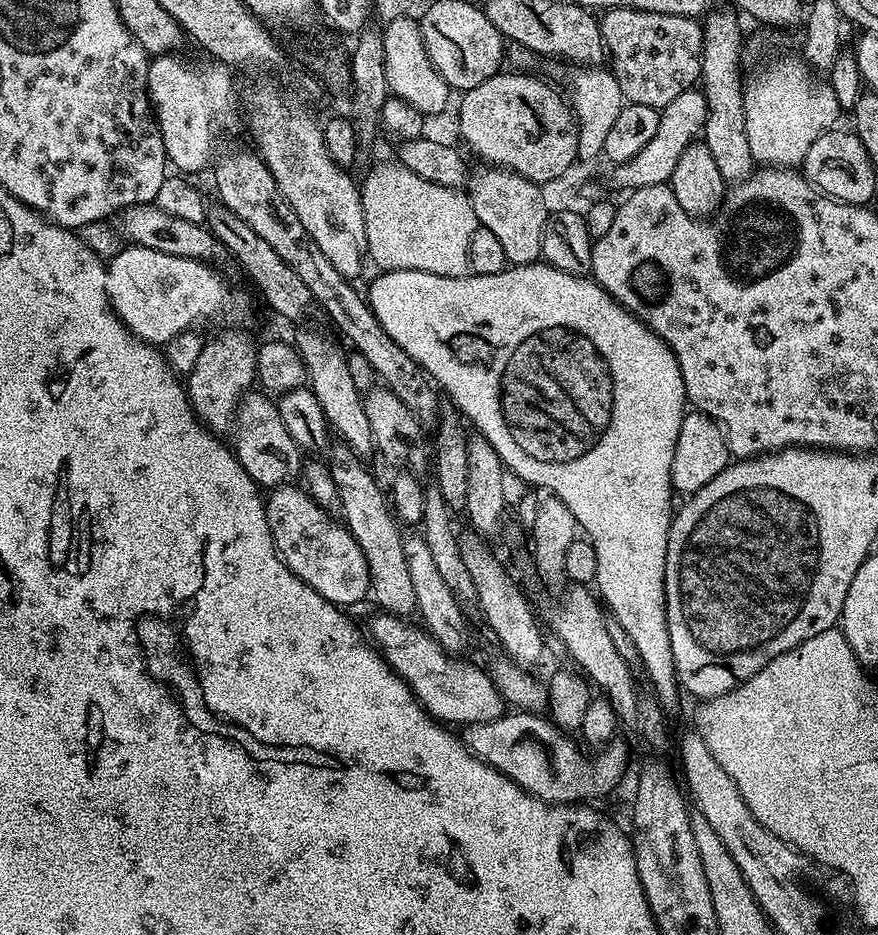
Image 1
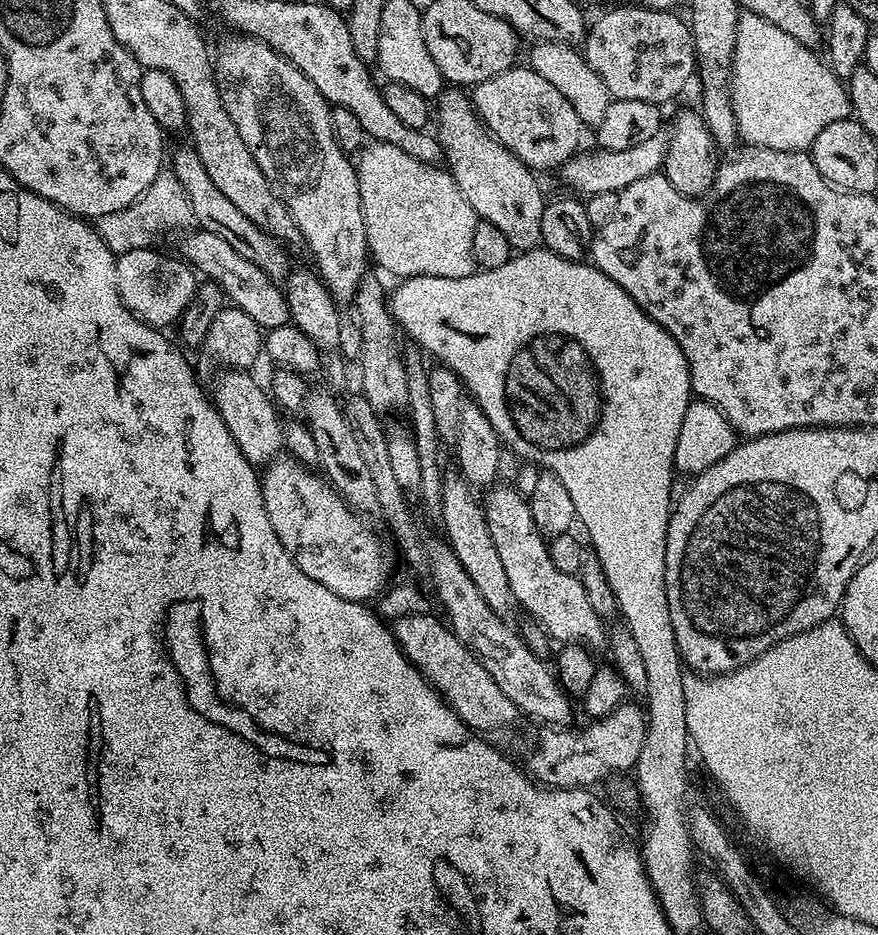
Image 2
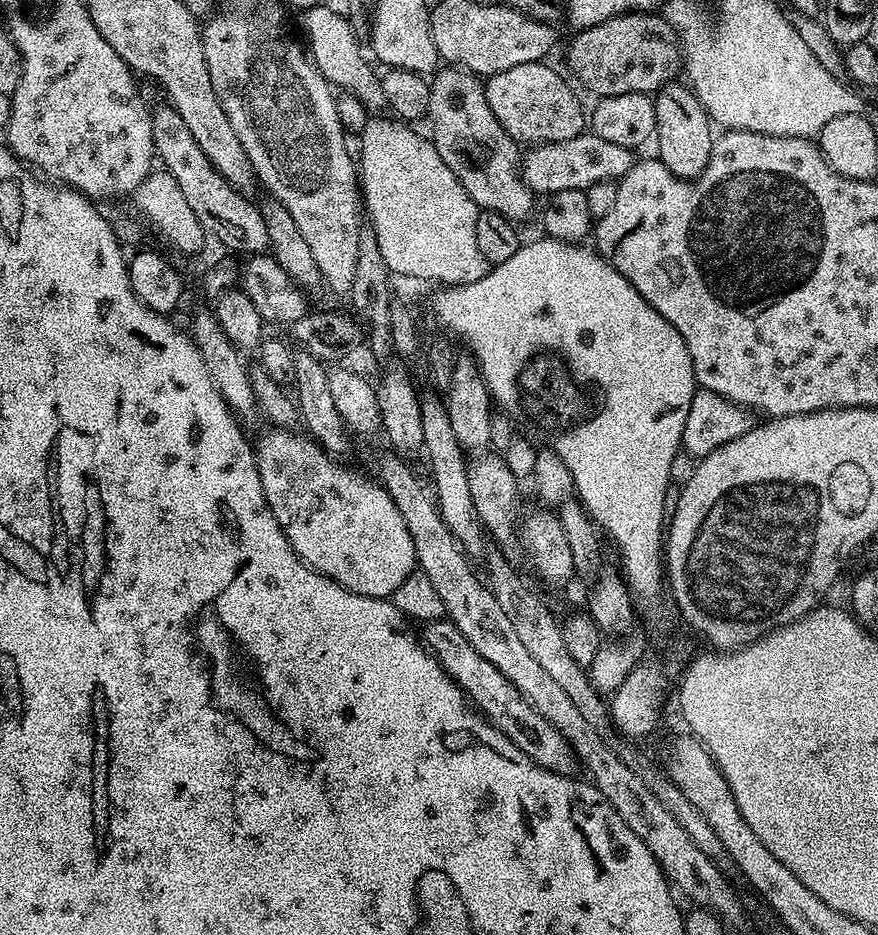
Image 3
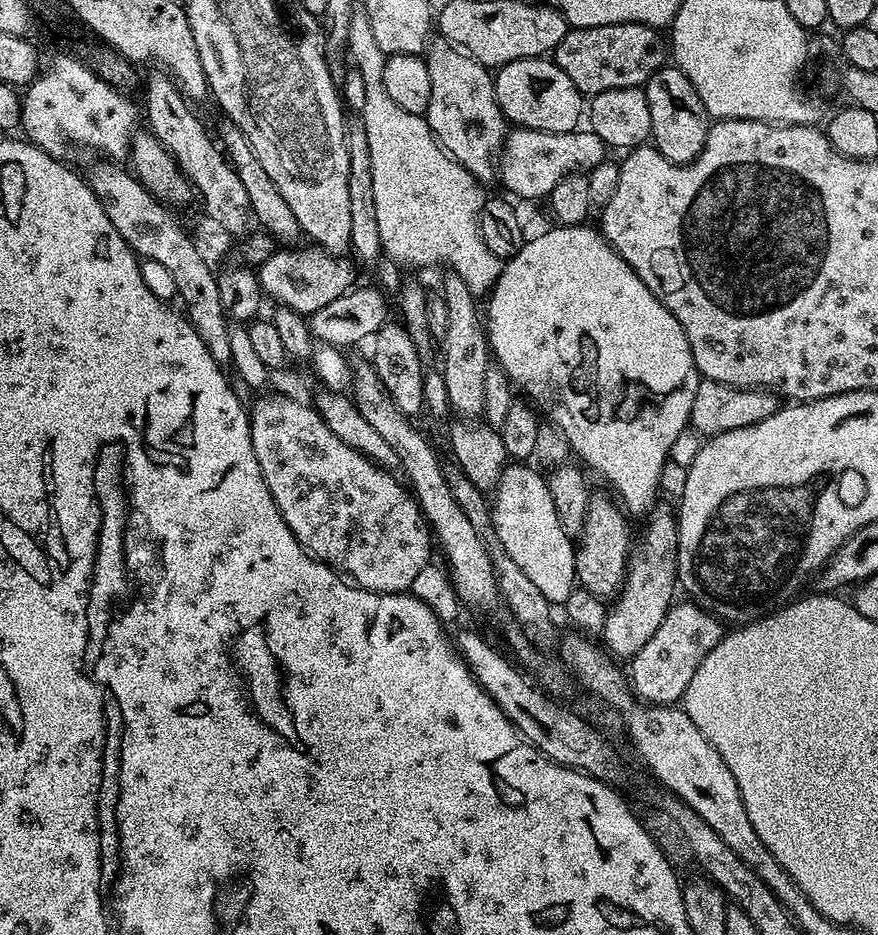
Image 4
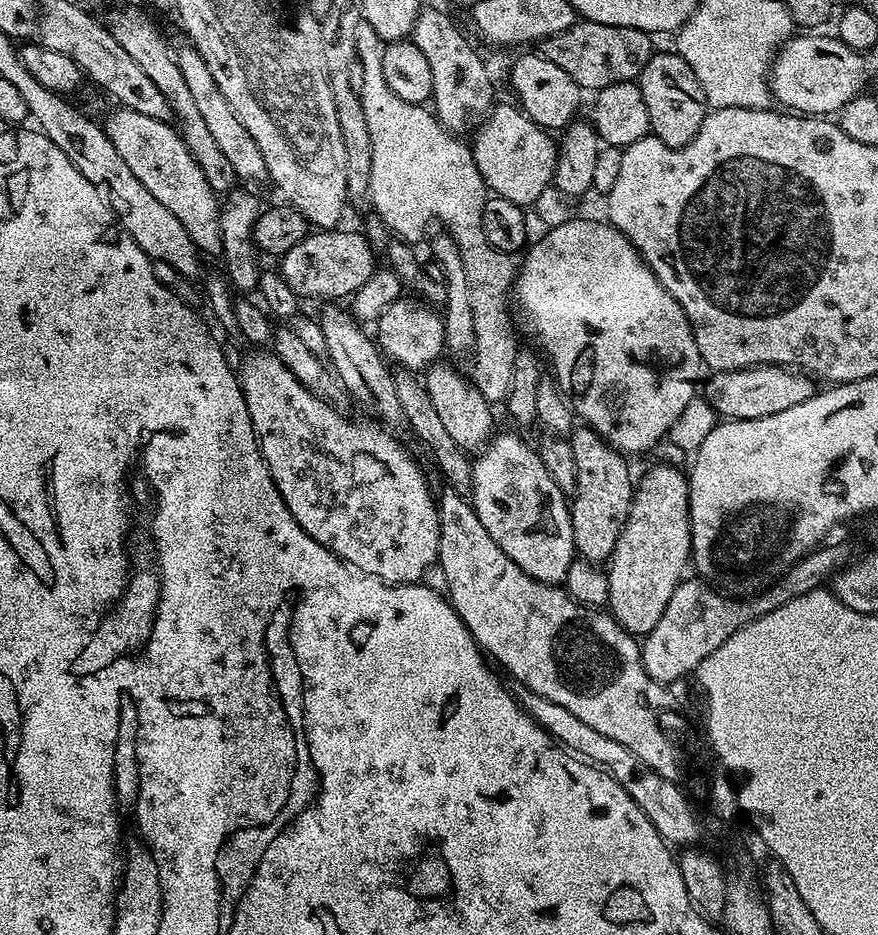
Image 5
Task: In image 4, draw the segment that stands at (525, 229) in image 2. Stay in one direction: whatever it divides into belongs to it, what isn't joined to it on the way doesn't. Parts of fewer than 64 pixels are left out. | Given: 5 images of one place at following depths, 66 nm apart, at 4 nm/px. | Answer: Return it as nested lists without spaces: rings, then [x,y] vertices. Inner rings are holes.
[[[443,38],[429,43],[426,59],[430,70],[430,106],[426,119],[437,142],[449,156],[470,170],[474,179],[495,181],[498,176],[498,149],[504,143],[506,121],[496,101],[493,73]]]

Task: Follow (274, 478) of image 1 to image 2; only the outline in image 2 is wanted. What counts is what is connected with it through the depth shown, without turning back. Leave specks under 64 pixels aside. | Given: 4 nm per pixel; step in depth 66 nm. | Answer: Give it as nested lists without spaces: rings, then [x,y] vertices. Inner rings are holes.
[[[224,370],[216,378],[216,390],[212,392],[214,403],[220,411],[222,422],[226,422],[226,430],[230,430],[234,442],[238,442],[238,450],[242,450],[242,454],[253,466],[271,464],[285,451],[284,424],[265,385],[263,388],[252,374],[244,370]]]

